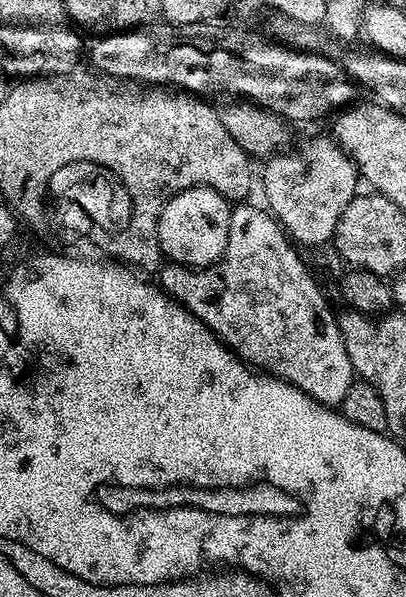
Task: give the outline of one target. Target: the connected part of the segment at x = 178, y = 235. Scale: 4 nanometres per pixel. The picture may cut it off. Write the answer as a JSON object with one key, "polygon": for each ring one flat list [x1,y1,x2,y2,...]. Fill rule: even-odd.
{"polygon":[[207,185,191,187,175,195,157,220,162,255,172,263,197,269,218,262,229,241,232,209,230,201]]}

